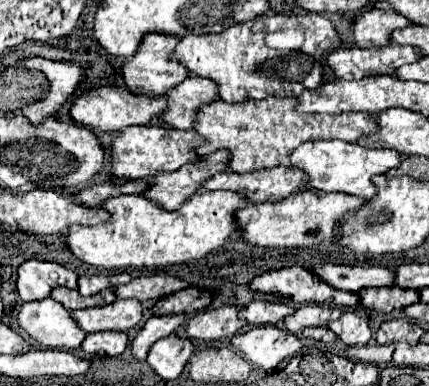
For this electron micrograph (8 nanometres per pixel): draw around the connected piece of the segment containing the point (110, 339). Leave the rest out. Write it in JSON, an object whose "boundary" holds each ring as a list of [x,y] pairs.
{"boundary":[[[94,332],[82,342],[82,350],[92,356],[120,356],[128,346],[126,332]]]}

